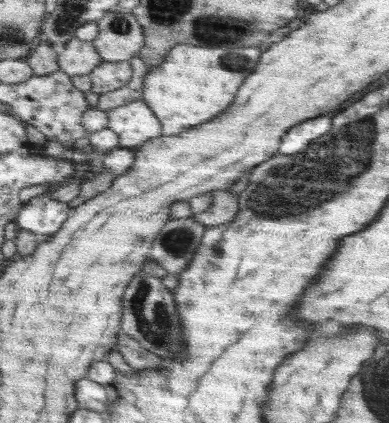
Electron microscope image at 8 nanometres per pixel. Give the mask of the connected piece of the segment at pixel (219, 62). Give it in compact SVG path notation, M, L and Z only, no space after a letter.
M176 45L166 53L162 63L148 68L142 101L159 119L162 136L178 135L188 127L201 126L218 117L234 101L238 87L254 71L258 59L258 47L224 49Z

